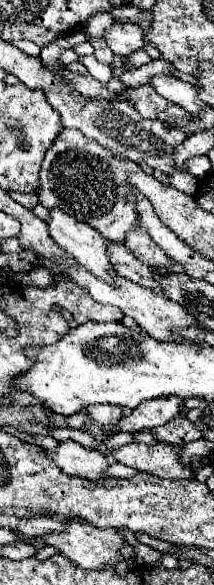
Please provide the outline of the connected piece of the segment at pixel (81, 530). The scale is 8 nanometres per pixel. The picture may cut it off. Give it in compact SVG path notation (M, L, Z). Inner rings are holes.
M80 519L68 523L64 531L40 535L40 543L54 547L80 569L100 569L102 563L114 565L122 561L120 547L126 545L118 531L88 527L88 523L80 523Z

